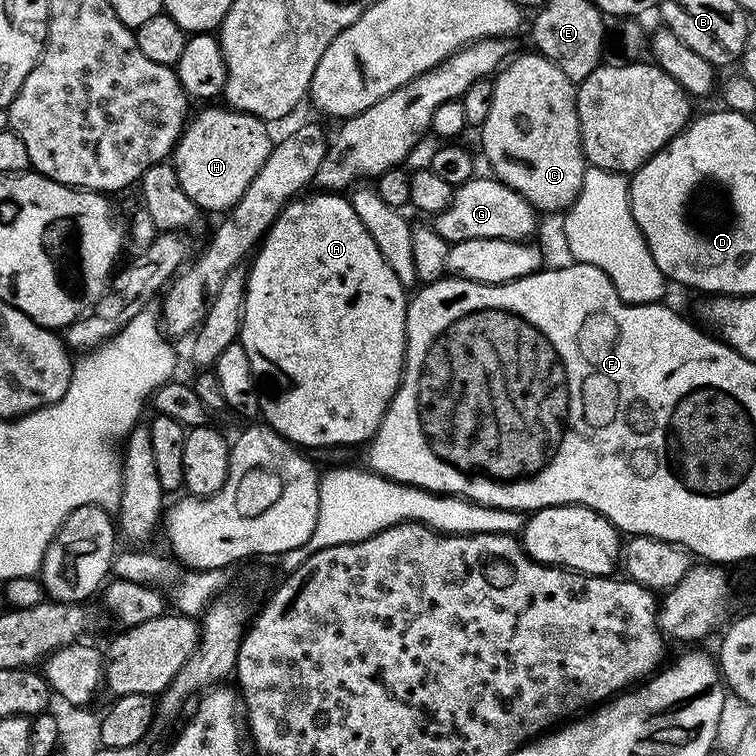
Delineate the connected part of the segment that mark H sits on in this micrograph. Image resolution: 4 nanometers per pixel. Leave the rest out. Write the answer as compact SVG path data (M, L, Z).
M204 106L200 113L193 115L188 123L184 125L184 133L176 148L171 154L170 163L176 169L178 182L182 190L196 203L197 209L208 212L227 213L242 198L246 186L262 170L270 151L270 139L264 133L265 121L259 120L245 112L229 110L227 107L212 108L216 106Z

